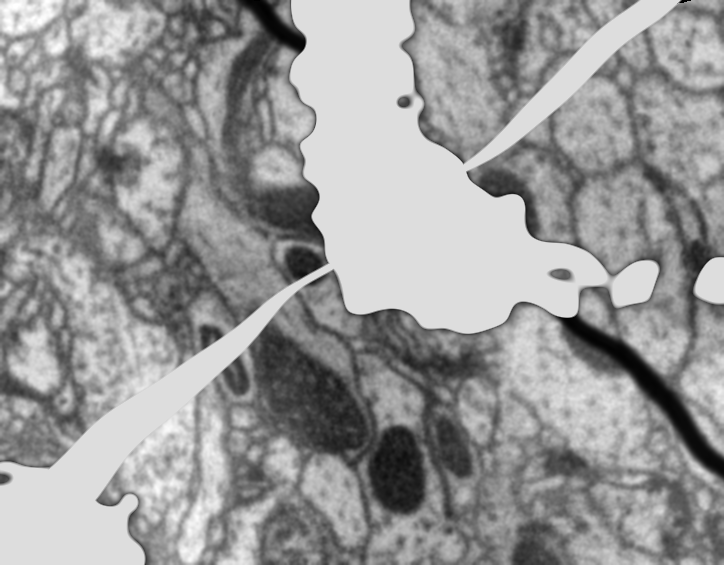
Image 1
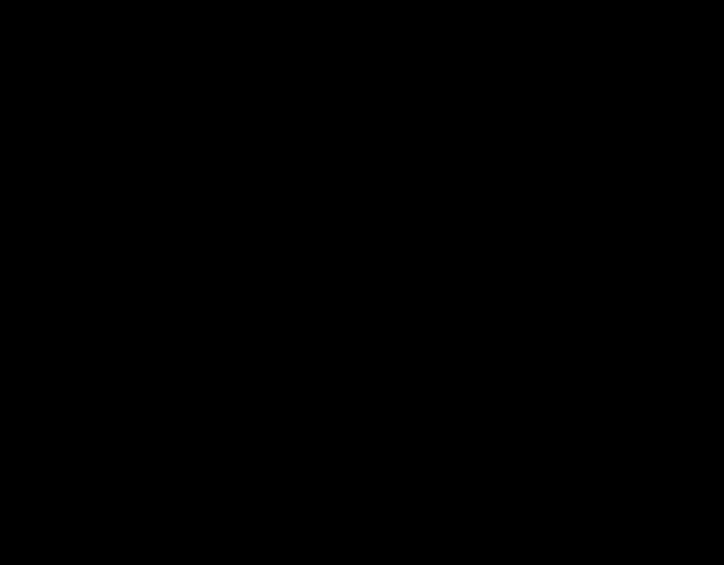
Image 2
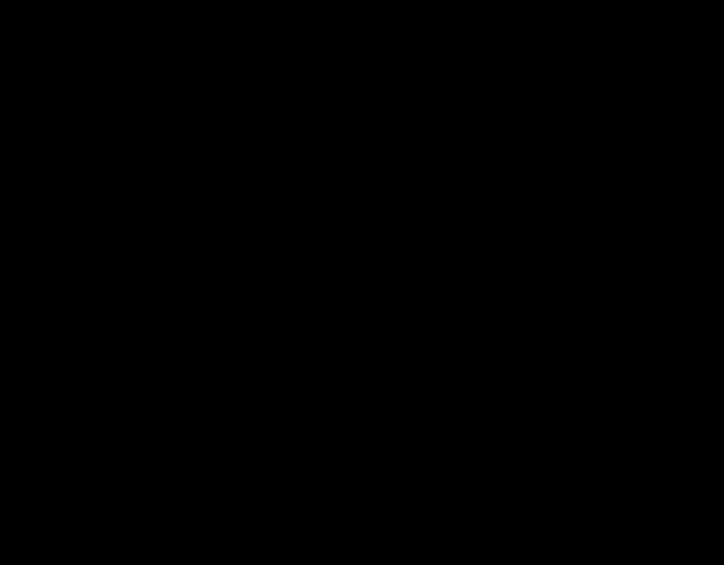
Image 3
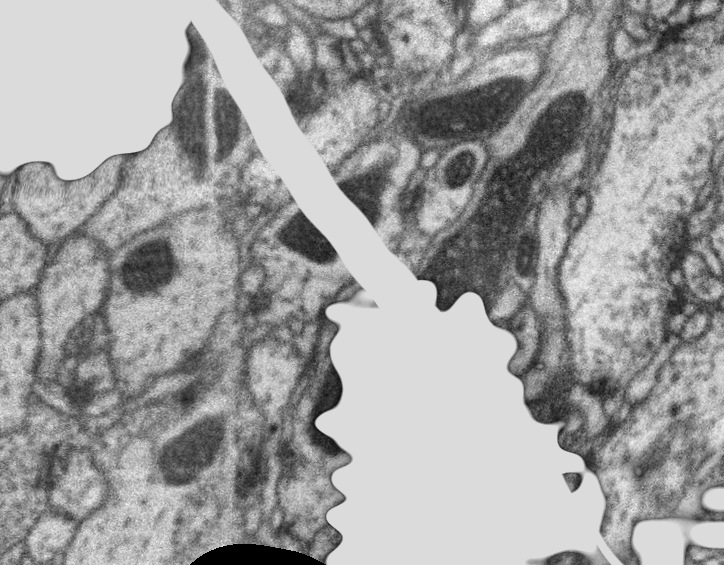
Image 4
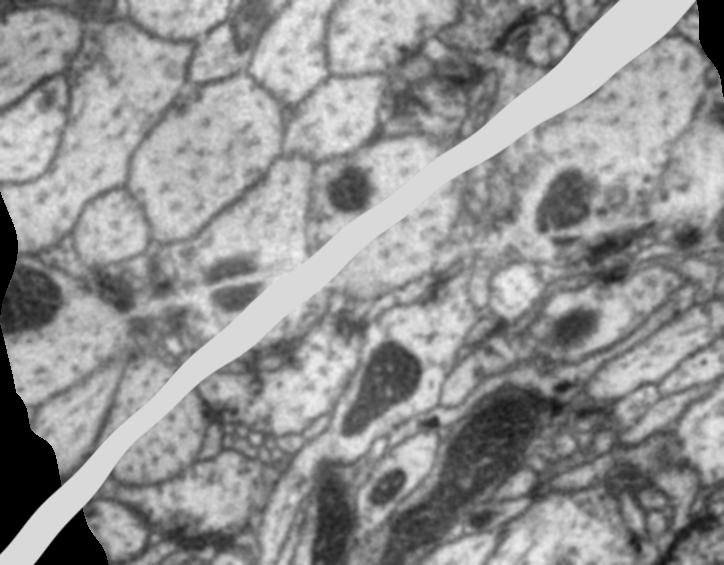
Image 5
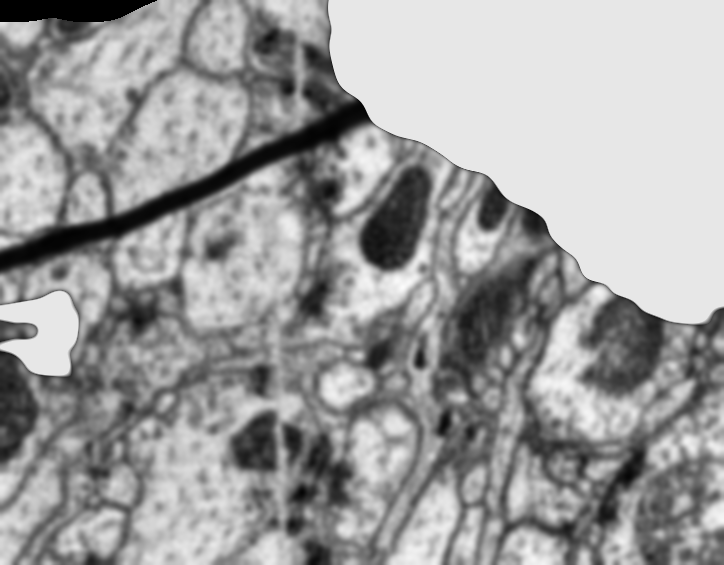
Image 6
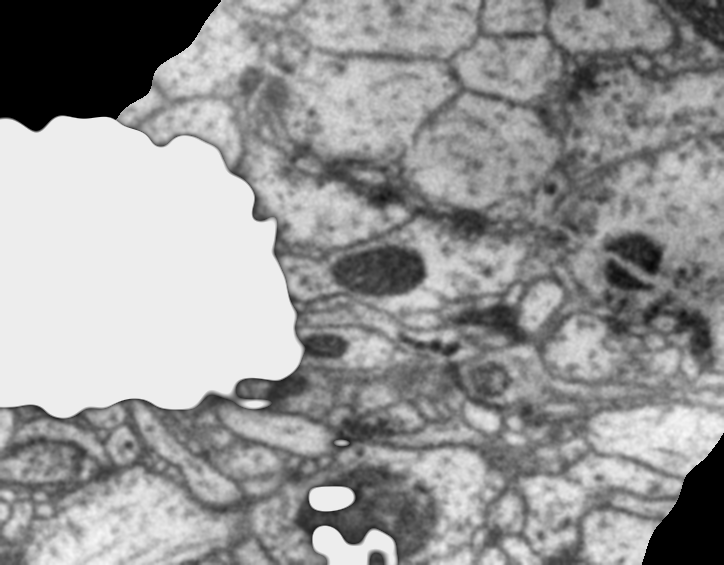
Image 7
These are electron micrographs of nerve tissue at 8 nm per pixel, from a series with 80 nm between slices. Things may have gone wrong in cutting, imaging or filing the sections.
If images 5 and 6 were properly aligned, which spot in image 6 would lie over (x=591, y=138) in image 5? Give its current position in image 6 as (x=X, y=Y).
(x=189, y=486)

